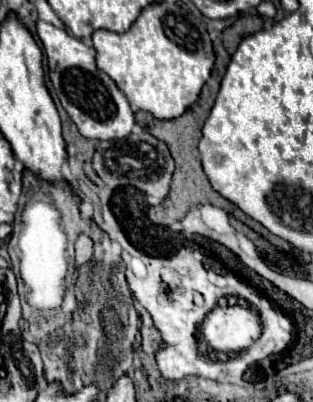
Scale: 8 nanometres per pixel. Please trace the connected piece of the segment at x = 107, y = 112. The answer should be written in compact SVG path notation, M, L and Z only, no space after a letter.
M46 21L36 23L36 33L48 57L48 67L50 67L48 77L54 85L54 91L62 107L66 109L70 119L76 123L78 131L88 139L128 137L134 127L134 113L128 105L126 95L116 87L116 83L104 71L96 67L94 63L96 49L84 45L80 39L72 37L66 29L54 27L52 23L46 23Z

